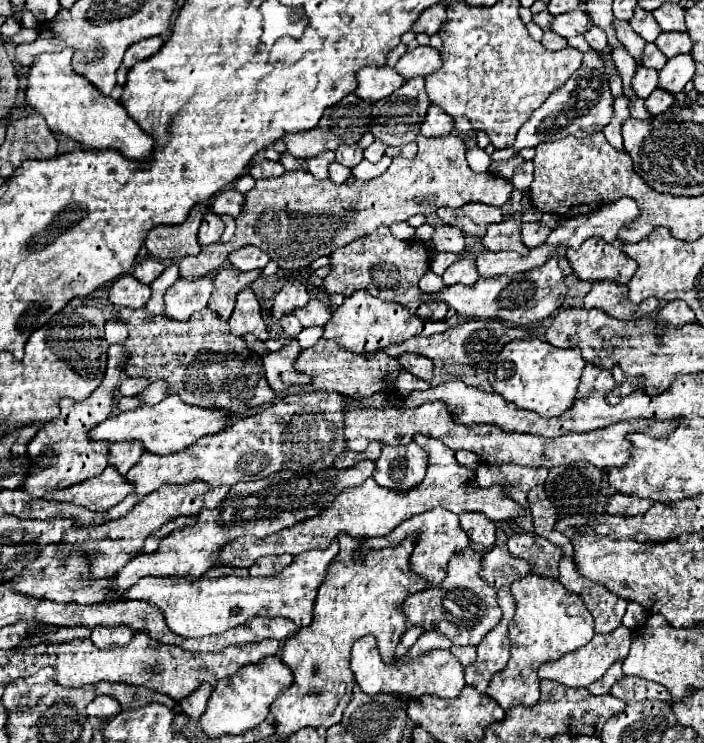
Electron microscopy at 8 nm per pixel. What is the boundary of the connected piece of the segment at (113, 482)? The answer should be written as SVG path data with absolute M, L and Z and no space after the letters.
M108 466L102 474L70 486L68 490L48 492L46 498L56 502L74 502L88 510L110 510L130 492L132 484L126 482L126 478L120 476L112 466Z

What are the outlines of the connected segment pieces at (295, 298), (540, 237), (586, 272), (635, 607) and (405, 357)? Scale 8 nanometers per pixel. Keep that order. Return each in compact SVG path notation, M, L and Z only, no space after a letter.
M286 282L284 288L274 296L272 314L280 320L286 314L292 314L296 308L302 308L310 300L306 286L300 282Z
M534 222L534 224L522 224L522 242L528 246L528 248L536 248L540 244L546 242L548 234L552 230L540 222Z
M588 238L578 250L568 250L566 258L580 280L612 280L616 284L628 284L636 272L636 262L632 258L618 246L600 238Z
M628 602L628 610L626 610L626 614L624 614L624 620L622 620L622 624L626 626L626 628L638 628L638 626L642 626L644 622L646 622L646 618L648 618L648 614L646 614L646 610L640 606L640 604L636 604L636 602Z
M402 354L398 358L400 366L404 370L408 370L410 374L430 382L432 380L432 360L430 358L424 358L424 356L416 356L416 354Z

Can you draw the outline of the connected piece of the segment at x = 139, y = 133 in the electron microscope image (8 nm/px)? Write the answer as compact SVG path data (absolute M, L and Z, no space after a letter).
M64 48L62 52L52 54L40 54L36 62L30 66L28 72L28 90L26 90L26 102L30 108L40 112L52 132L60 132L76 142L80 142L84 148L110 148L118 150L122 156L132 160L148 160L152 158L154 140L150 134L146 134L124 110L120 100L114 100L110 96L102 96L86 78L80 78L74 74L72 64L72 50Z

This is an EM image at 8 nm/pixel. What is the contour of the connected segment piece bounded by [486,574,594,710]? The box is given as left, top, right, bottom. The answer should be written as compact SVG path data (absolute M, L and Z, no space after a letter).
M528 574L512 584L512 596L516 598L518 608L510 622L510 660L504 670L490 678L486 688L486 694L494 698L504 710L512 706L534 706L540 698L540 678L536 674L538 668L586 646L594 636L592 614L584 602L580 602L576 594L568 594L560 582Z

